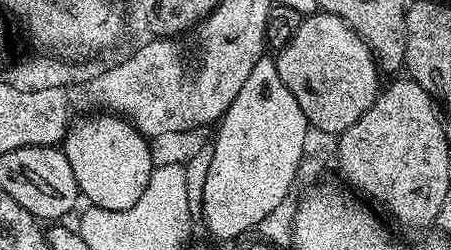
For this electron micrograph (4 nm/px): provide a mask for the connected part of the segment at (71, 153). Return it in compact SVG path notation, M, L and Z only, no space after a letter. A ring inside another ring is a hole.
M106 111L95 116L99 117L76 120L67 130L61 148L65 159L69 159L69 167L73 167L80 194L86 200L88 197L91 205L105 211L125 211L141 199L141 191L149 183L153 168L151 149L147 146L150 144L130 121Z

